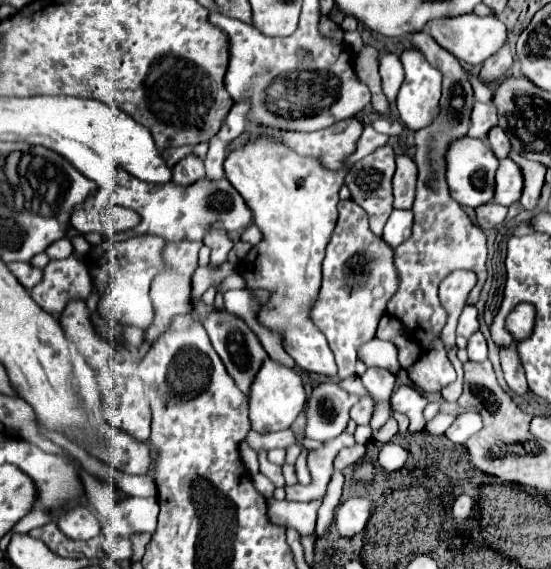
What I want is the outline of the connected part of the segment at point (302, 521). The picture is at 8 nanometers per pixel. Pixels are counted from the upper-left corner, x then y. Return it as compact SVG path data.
M268 499L268 517L272 523L282 527L294 527L302 535L314 535L316 515L322 505L322 499L308 501L308 503L294 503L294 501L278 501Z

